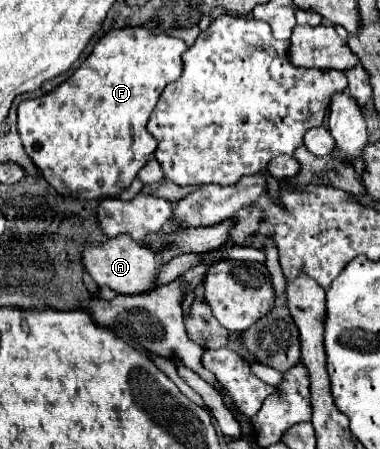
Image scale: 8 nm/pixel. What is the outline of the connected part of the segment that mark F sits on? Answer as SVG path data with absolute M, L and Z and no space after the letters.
M146 28L110 30L64 84L42 98L24 100L18 106L18 134L24 150L58 194L80 200L118 198L132 184L138 170L156 150L156 140L146 130L146 124L162 90L180 78L186 48L184 40L166 34L152 36Z

